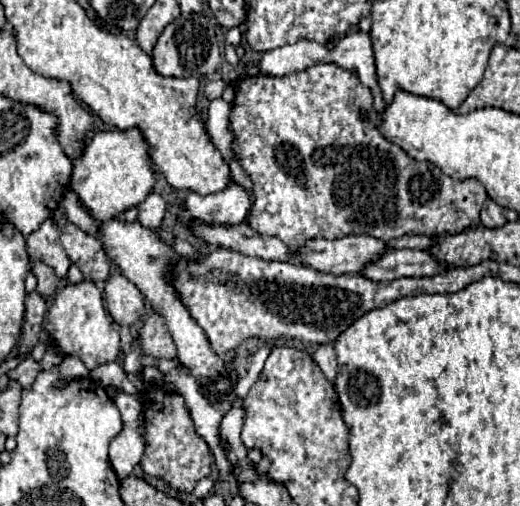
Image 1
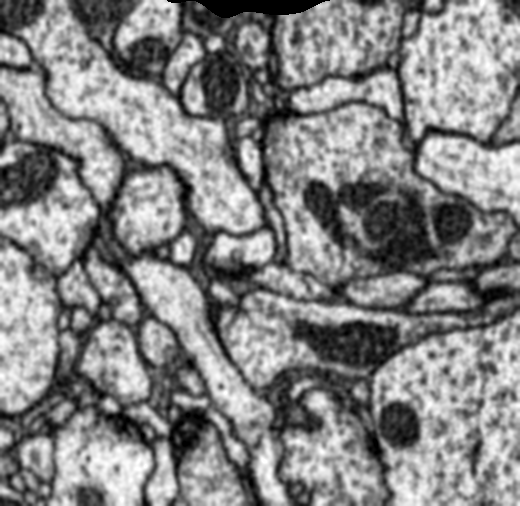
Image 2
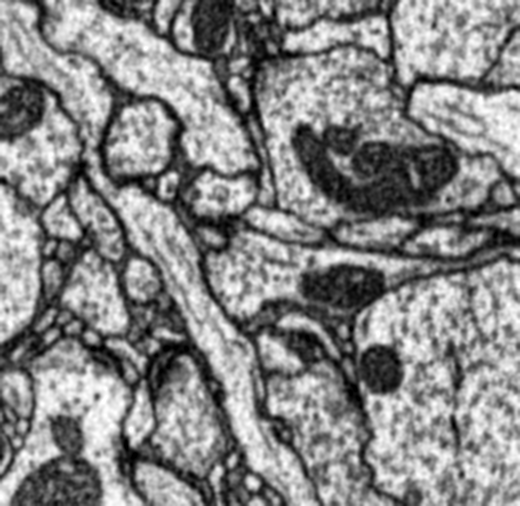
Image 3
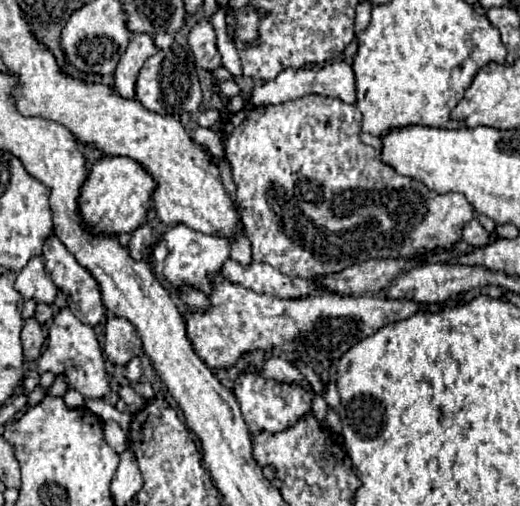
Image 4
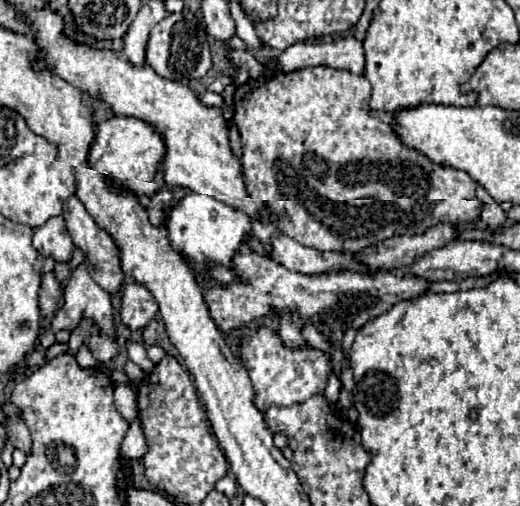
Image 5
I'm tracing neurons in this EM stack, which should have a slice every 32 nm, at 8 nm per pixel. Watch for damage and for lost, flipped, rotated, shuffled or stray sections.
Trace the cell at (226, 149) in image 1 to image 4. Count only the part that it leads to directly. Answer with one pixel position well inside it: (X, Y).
(211, 141)

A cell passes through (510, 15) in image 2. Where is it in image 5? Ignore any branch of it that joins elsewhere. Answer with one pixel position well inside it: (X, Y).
(433, 30)

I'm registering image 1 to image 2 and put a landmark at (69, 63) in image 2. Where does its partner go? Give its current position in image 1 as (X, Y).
(42, 21)

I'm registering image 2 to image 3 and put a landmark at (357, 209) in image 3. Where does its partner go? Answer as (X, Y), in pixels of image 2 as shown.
(373, 266)

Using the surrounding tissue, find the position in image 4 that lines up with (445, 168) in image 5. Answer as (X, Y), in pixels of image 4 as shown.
(440, 190)

